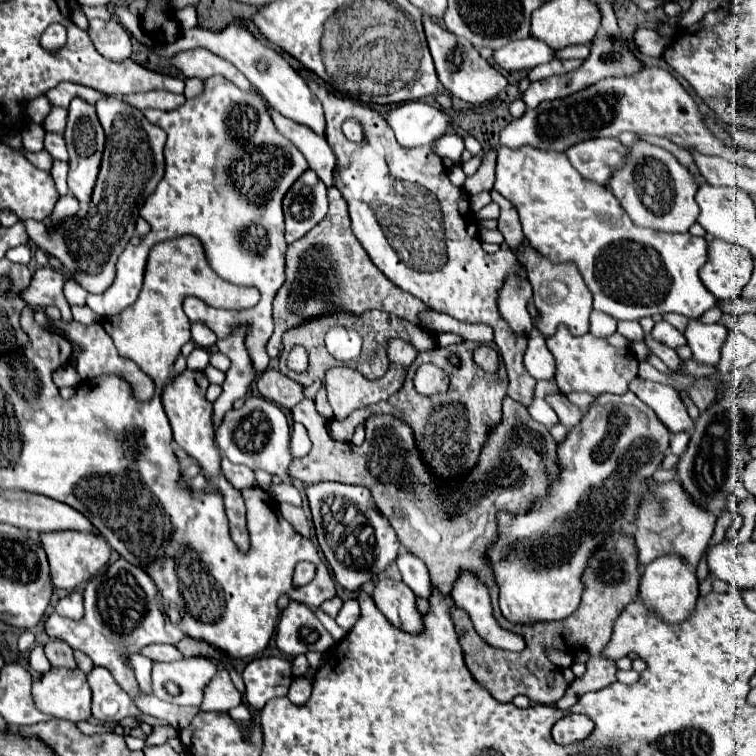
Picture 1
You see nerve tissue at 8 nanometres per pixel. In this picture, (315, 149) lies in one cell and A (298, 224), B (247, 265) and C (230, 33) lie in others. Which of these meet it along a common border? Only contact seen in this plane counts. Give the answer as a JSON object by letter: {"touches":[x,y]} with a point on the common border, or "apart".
{"A":{"touches":[318,177]},"B":{"touches":[287,138]},"C":{"touches":[296,122]}}

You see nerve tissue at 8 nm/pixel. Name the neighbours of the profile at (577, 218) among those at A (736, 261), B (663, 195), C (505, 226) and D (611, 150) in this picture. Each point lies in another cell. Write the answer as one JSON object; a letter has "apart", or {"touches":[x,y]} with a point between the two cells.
{"A":{"touches":[700,277]},"B":{"touches":[635,222]},"C":{"touches":[515,209]},"D":{"touches":[580,173]}}

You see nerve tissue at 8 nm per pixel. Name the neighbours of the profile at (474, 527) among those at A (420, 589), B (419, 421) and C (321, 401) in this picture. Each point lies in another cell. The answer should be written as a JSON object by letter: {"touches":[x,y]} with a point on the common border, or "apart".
{"A":{"touches":[422,562]},"B":{"touches":[419,453]},"C":{"touches":[318,411]}}

